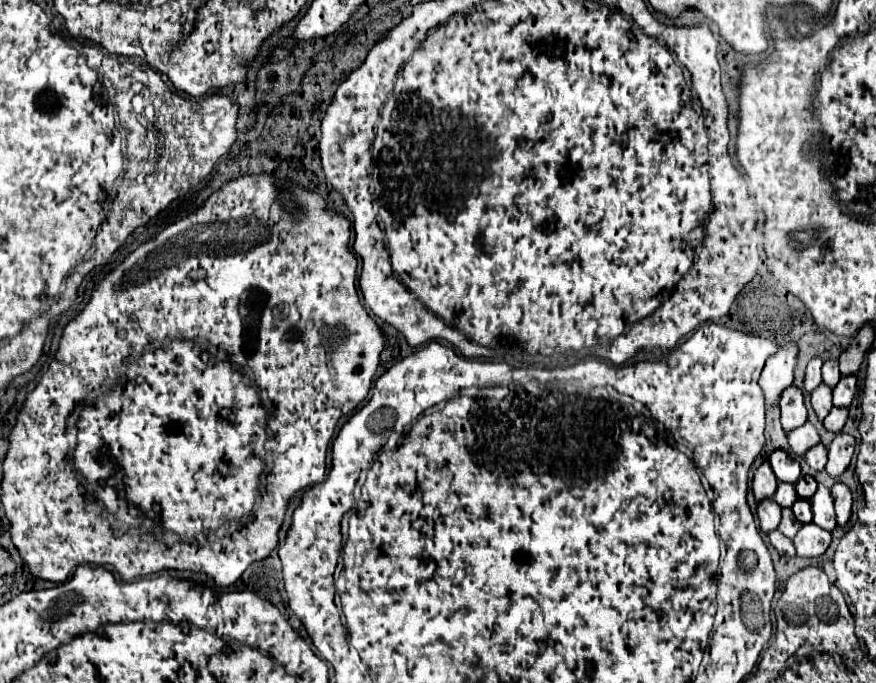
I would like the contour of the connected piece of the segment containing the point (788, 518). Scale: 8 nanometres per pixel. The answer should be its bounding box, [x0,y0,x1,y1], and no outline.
[778,510,800,538]

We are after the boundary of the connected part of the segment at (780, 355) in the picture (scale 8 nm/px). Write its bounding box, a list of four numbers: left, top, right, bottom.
[760,344,798,406]

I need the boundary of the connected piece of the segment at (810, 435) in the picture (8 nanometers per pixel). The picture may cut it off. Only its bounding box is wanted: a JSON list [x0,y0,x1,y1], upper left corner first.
[788,422,820,458]

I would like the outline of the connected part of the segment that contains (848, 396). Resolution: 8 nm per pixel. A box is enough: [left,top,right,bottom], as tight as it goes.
[834,376,856,408]

